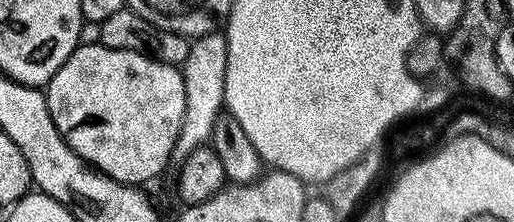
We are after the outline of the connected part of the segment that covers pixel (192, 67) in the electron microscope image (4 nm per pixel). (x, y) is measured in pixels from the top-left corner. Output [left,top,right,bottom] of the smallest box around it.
[172,30,227,160]

